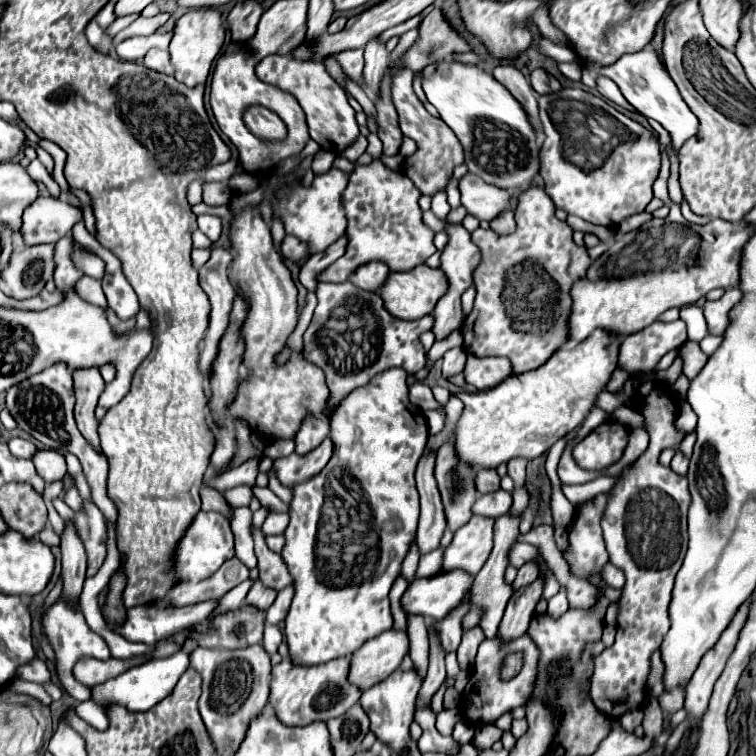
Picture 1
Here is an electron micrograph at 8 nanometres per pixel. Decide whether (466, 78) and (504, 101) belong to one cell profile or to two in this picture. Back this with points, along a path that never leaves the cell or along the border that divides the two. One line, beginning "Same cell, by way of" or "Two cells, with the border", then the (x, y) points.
Same cell, by way of (501, 101)

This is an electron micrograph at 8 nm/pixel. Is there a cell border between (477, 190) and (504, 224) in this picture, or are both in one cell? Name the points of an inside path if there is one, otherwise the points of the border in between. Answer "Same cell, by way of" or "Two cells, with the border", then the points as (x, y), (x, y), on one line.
Two cells, with the border (489, 223), (490, 220), (497, 218), (501, 213), (503, 213), (503, 211), (506, 208), (509, 207)

